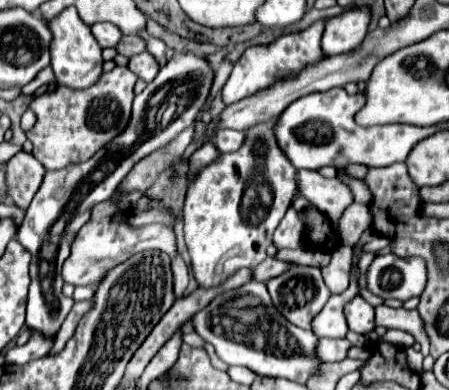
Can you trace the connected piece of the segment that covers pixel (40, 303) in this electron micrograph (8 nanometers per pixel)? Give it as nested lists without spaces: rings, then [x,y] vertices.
[[[192,51],[172,57],[156,75],[146,89],[134,97],[132,115],[124,133],[106,143],[92,159],[76,165],[68,165],[60,171],[46,171],[40,191],[34,195],[30,207],[26,209],[24,221],[18,229],[18,241],[32,255],[30,261],[30,293],[28,293],[28,311],[26,325],[42,331],[56,333],[70,313],[74,299],[62,295],[62,277],[60,269],[64,259],[70,255],[70,243],[80,231],[80,227],[90,219],[94,205],[112,197],[120,181],[128,171],[154,149],[170,143],[186,127],[190,127],[210,97],[210,87],[214,81],[214,69],[206,57]]]

